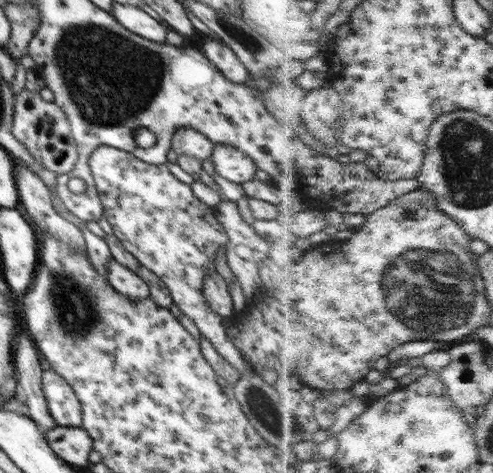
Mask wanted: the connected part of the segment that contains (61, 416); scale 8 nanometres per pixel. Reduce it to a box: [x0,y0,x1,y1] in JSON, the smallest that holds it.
[41,367,82,427]

